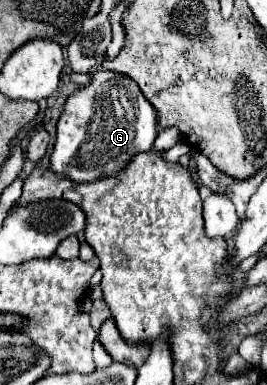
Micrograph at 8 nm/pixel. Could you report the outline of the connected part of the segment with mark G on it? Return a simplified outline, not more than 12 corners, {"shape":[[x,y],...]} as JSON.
{"shape":[[94,69],[56,125],[50,167],[112,177],[158,135],[124,73]]}

